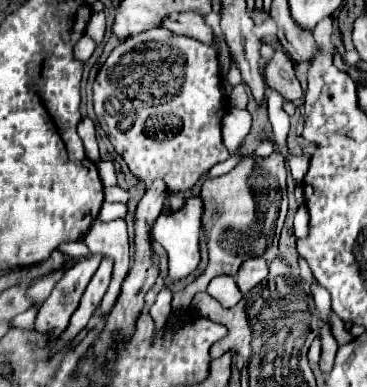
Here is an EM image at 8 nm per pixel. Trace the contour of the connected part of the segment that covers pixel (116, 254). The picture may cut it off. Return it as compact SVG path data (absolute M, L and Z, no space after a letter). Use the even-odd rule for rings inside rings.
M96 219L95 224L85 234L83 242L90 253L105 254L114 262L111 282L99 305L101 315L106 316L113 308L120 294L121 285L130 269L131 258L126 221L101 222Z

